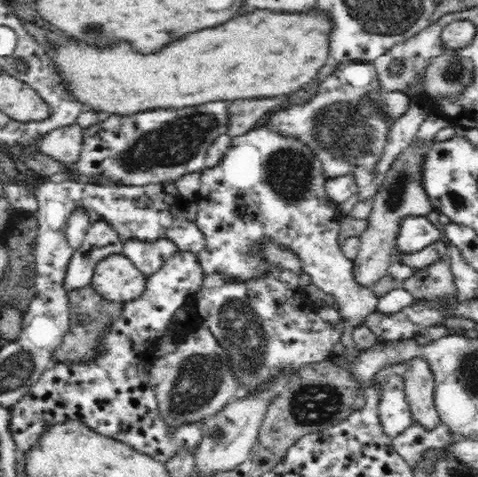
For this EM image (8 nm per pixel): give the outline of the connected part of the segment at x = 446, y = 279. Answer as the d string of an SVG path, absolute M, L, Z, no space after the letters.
M448 254L424 267L413 270L409 278L398 284L400 288L410 292L415 300L458 295Z

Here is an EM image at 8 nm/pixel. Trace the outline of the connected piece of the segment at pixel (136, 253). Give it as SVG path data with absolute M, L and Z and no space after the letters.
M160 238L155 242L127 240L122 254L130 258L138 270L150 276L158 272L164 262L177 251L180 249L174 241Z

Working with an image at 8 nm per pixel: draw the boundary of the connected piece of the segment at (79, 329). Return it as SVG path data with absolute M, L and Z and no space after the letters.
M92 284L75 289L68 293L71 307L70 332L66 334L60 348L56 350L56 362L78 363L92 359L97 354L100 338L104 334L104 326L120 318L122 304L106 300L98 293Z

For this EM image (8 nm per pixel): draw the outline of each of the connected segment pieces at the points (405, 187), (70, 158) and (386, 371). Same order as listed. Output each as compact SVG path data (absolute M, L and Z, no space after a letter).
M416 140L403 152L403 155L391 166L383 176L380 187L374 196L372 212L367 218L367 229L360 236L360 251L357 258L352 261L354 281L361 287L372 290L380 278L387 276L390 262L398 261L395 253L396 236L399 224L404 218L413 215L434 217L435 211L424 187L420 183L420 166L428 143L420 145Z
M74 122L40 136L34 145L42 154L47 154L64 165L72 164L80 156L82 132L80 124Z
M406 363L380 366L369 385L378 391L379 419L388 436L396 437L416 422L405 393L403 375Z

